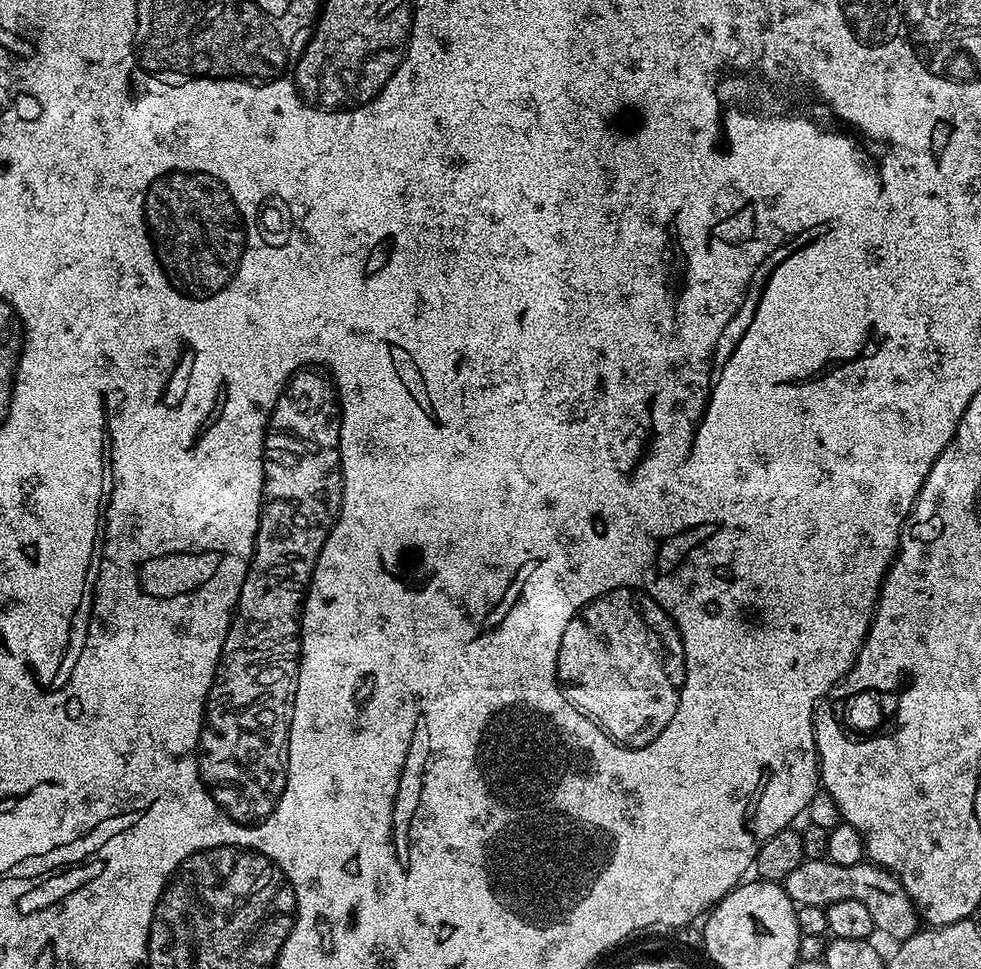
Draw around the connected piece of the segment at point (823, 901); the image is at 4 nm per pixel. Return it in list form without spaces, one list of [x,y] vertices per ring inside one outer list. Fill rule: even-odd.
[[[806,858],[782,883],[787,890],[787,896],[797,907],[808,905],[827,908],[834,902],[854,898],[856,902],[866,906],[877,931],[890,936],[894,942],[912,937],[920,928],[920,916],[915,903],[906,894],[900,880],[888,869],[880,868],[871,862],[840,866],[827,858]]]

